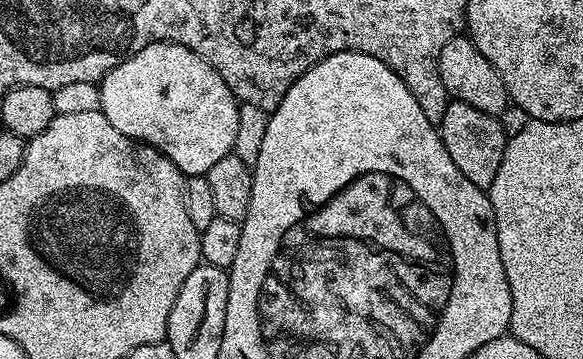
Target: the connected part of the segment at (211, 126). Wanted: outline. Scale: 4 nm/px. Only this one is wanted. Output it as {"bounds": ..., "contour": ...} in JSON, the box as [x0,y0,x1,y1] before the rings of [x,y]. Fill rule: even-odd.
{"bounds":[99,43,239,176],"contour":[[[151,43],[104,75],[99,83],[99,92],[103,116],[109,125],[113,125],[113,129],[125,133],[125,137],[155,147],[169,157],[169,161],[173,161],[184,176],[206,175],[213,165],[217,165],[217,161],[221,161],[221,157],[234,152],[239,103],[217,69],[185,45]]]}

